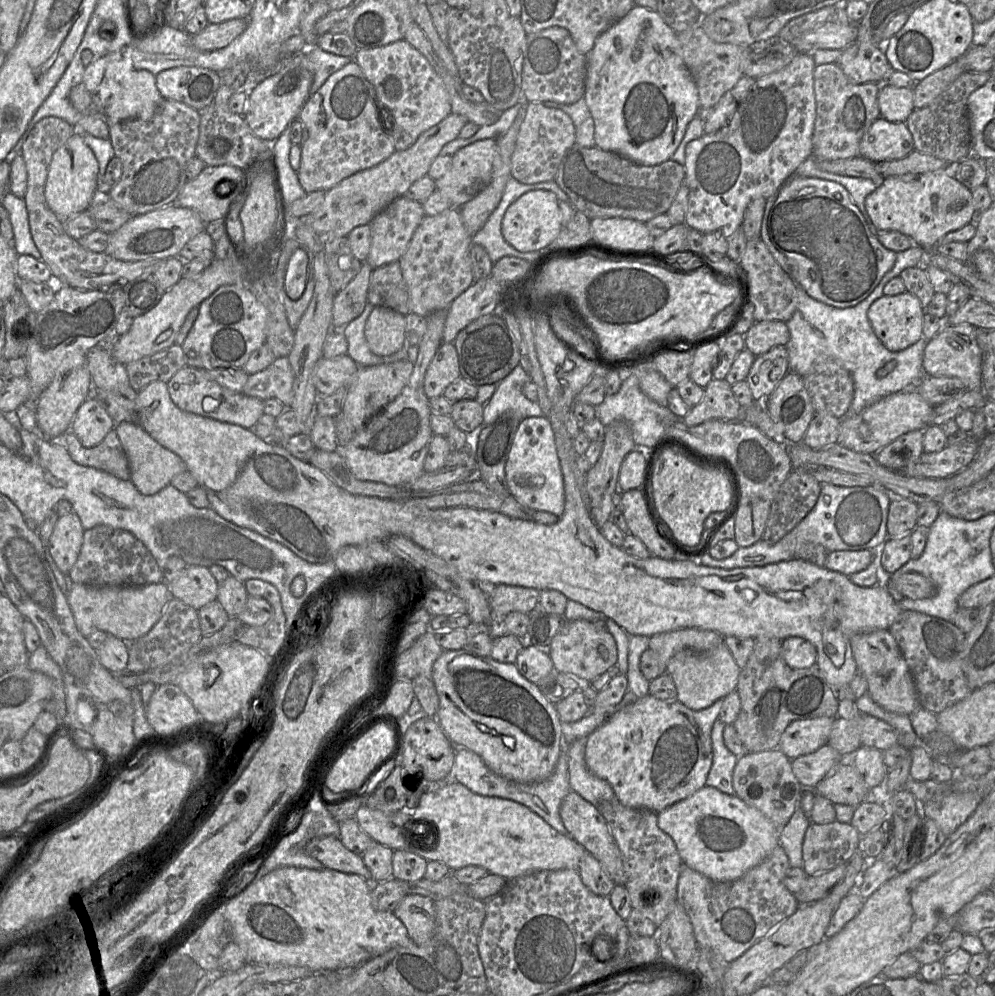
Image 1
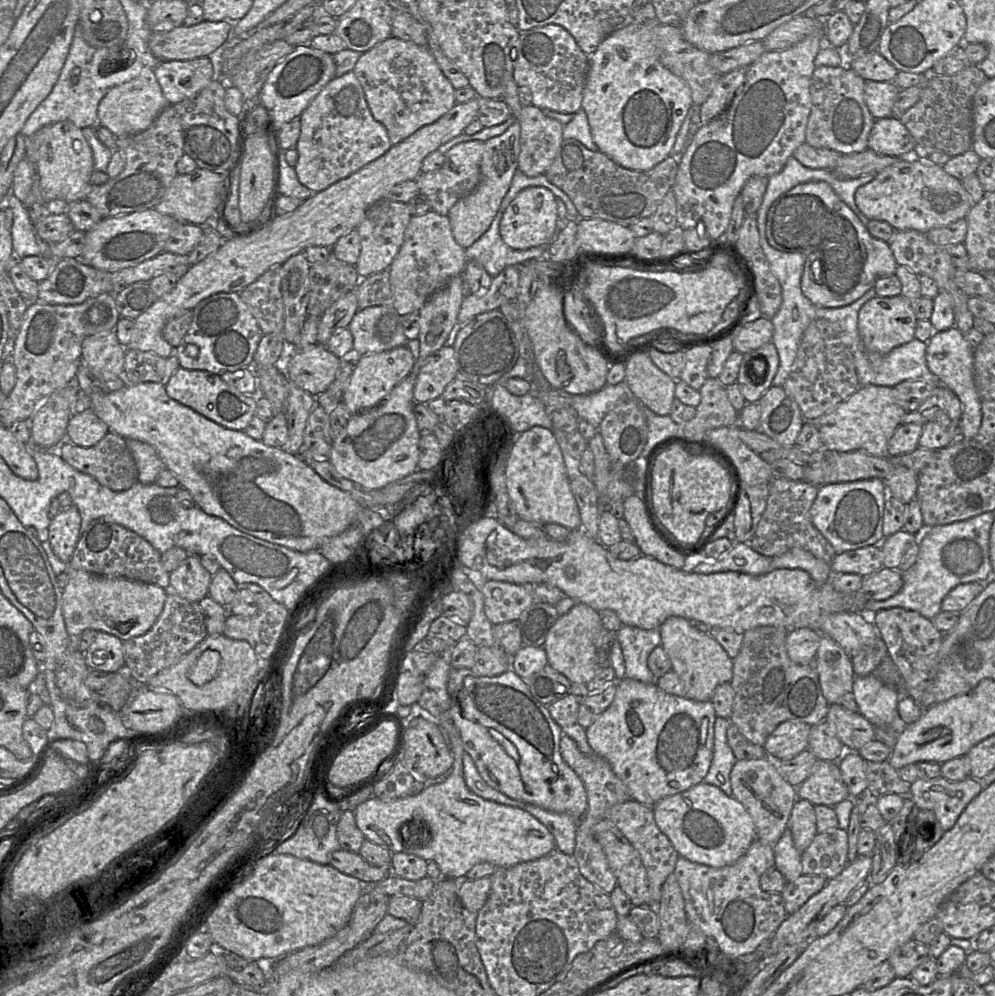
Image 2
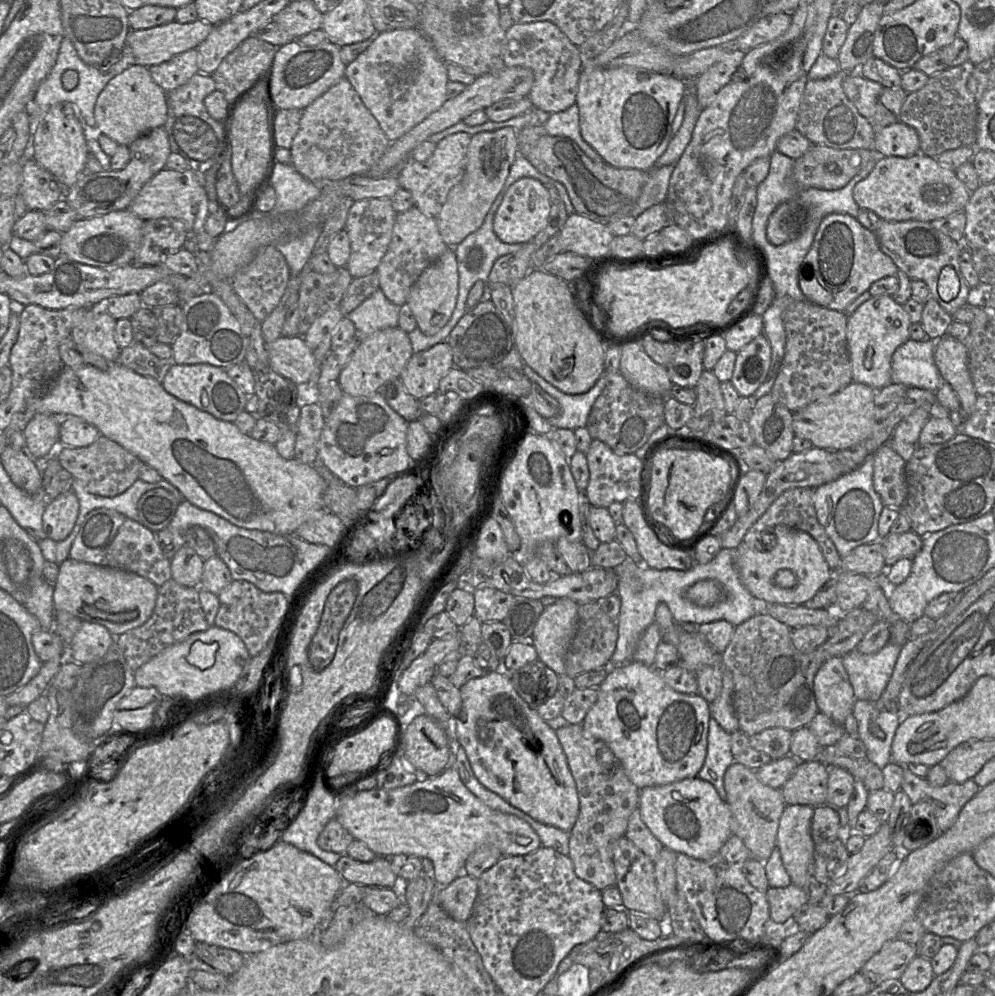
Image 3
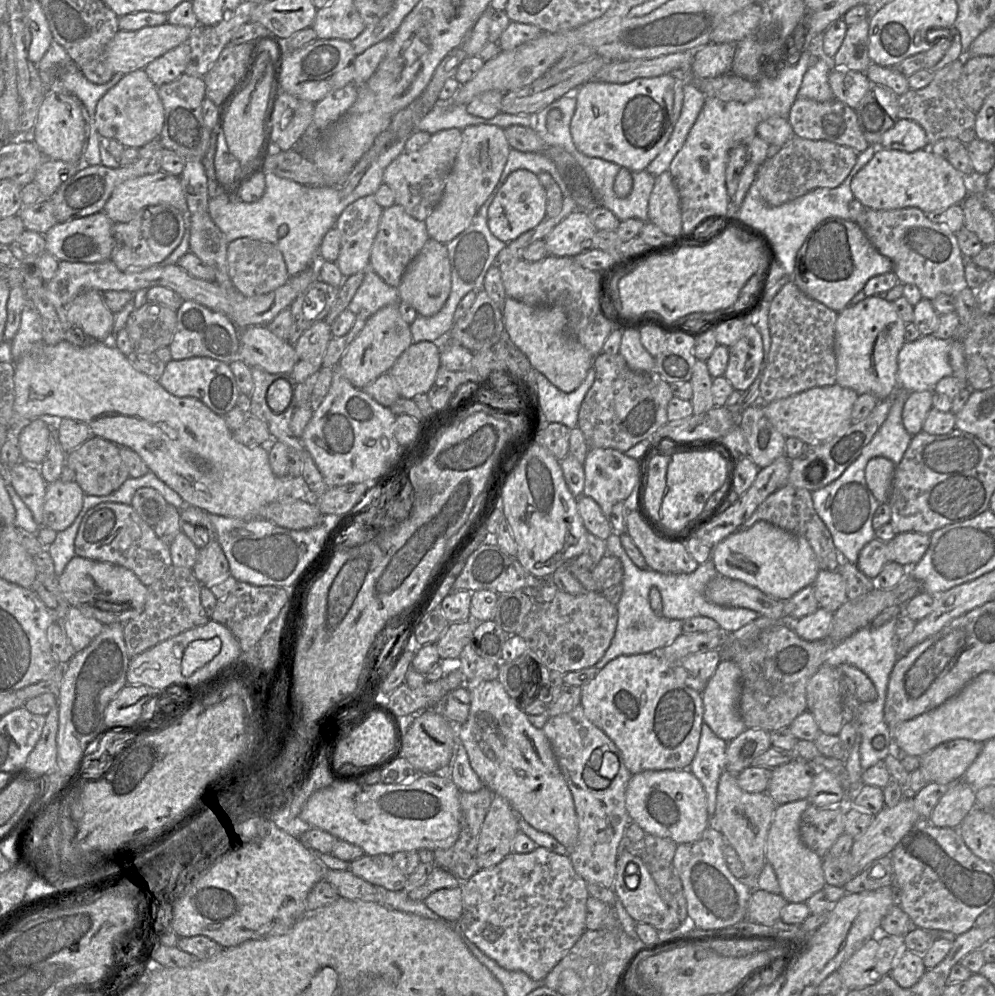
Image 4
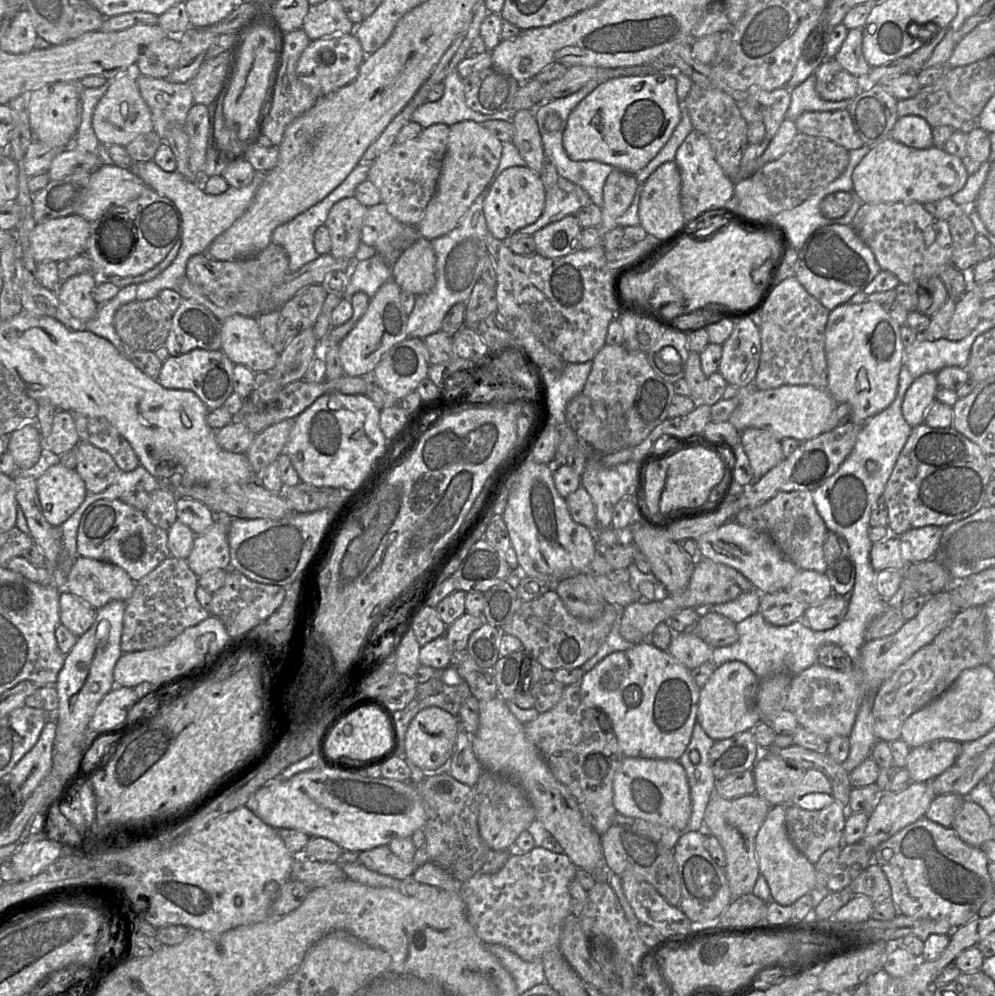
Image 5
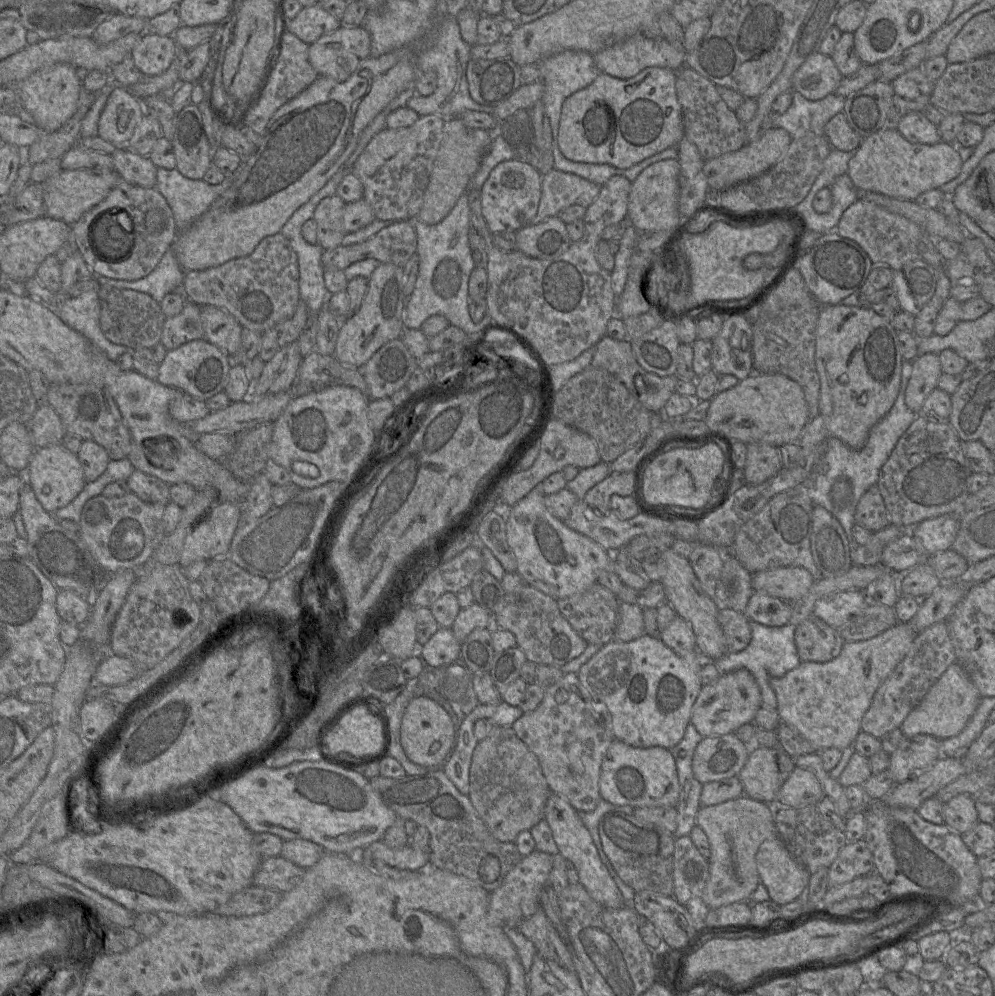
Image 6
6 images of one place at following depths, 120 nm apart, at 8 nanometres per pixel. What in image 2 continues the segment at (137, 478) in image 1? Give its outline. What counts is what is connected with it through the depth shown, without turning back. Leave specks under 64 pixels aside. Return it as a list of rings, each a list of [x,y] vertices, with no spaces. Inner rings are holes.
[[[127,438],[126,445],[138,469],[138,482],[149,485],[156,481],[159,472],[166,468],[156,449],[144,442]]]

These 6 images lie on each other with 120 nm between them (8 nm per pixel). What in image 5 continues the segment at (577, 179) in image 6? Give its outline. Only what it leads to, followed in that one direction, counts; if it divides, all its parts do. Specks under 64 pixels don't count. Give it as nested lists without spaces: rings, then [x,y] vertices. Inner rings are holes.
[[[559,176],[557,183],[545,189],[545,204],[541,216],[532,224],[516,233],[533,235],[546,225],[567,215],[574,215],[580,208],[591,203],[588,193],[573,182]]]

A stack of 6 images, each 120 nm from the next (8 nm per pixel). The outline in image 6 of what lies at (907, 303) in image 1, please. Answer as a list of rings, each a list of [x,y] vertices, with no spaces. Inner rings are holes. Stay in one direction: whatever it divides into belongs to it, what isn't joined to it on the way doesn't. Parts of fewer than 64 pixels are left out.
[[[843,304],[822,305],[816,329],[815,363],[820,378],[819,414],[822,416],[830,436],[840,439],[854,450],[860,450],[865,446],[871,428],[890,411],[898,396],[902,361],[903,357],[900,352],[897,331],[886,318],[880,316],[872,309],[861,306],[846,306]]]

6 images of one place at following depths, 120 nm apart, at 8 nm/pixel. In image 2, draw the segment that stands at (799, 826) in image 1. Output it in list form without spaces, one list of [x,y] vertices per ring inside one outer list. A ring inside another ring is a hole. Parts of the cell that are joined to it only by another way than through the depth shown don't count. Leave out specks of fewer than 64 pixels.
[[[787,827],[774,846],[775,868],[781,872],[787,882],[803,874],[801,855],[794,845],[791,830]]]

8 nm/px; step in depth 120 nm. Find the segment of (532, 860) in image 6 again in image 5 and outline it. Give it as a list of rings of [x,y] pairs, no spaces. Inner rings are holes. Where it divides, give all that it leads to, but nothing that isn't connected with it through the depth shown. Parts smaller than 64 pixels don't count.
[[[535,846],[531,851],[527,853],[516,853],[514,849],[510,850],[511,855],[500,871],[491,875],[485,874],[470,878],[469,880],[460,884],[459,894],[463,899],[469,923],[474,928],[477,936],[485,944],[503,945],[525,961],[541,960],[542,956],[548,950],[555,949],[557,947],[562,931],[562,924],[566,917],[571,914],[571,895],[569,886],[574,880],[576,880],[575,878],[578,867],[569,859],[566,854],[558,854],[543,847]]]

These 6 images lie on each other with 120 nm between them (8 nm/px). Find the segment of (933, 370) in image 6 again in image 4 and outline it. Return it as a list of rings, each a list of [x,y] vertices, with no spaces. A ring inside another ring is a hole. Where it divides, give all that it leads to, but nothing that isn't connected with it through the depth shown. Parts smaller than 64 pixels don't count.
[[[932,390],[910,392],[905,401],[902,422],[912,436],[922,431],[924,420],[932,408]]]

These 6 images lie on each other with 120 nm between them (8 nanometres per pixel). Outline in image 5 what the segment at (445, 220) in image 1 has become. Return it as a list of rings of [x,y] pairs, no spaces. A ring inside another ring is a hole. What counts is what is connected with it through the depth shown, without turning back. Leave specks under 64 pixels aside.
[[[383,203],[370,206],[363,219],[361,242],[372,246],[388,265],[393,265],[402,251],[394,249],[392,241],[402,233],[402,224],[395,219]]]

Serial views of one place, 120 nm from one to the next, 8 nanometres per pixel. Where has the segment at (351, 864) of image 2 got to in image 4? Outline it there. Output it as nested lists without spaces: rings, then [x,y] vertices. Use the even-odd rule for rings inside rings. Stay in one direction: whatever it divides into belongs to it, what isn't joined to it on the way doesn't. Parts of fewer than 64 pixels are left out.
[[[385,854],[363,855],[350,862],[348,870],[375,887],[383,887],[389,891],[404,890],[407,879],[395,866],[392,856]]]

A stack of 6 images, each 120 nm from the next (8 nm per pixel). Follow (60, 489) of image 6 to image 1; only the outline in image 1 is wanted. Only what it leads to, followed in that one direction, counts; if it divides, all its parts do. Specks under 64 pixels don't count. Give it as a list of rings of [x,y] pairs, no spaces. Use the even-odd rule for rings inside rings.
[[[75,512],[59,517],[48,542],[48,549],[58,568],[68,575],[76,563],[85,529]]]

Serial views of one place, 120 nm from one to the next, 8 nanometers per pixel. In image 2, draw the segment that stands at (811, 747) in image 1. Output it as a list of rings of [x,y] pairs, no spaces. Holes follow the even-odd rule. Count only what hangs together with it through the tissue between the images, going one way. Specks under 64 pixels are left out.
[[[789,720],[778,725],[763,748],[773,760],[790,759],[808,748],[810,725]]]

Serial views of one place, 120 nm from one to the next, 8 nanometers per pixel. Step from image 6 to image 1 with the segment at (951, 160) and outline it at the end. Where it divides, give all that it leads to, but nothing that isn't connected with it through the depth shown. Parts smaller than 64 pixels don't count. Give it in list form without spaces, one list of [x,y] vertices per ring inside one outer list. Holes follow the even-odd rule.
[[[949,170],[886,177],[881,185],[865,198],[865,208],[878,230],[899,231],[927,251],[934,250],[938,241],[947,233],[974,223],[977,216],[971,191],[956,180]]]

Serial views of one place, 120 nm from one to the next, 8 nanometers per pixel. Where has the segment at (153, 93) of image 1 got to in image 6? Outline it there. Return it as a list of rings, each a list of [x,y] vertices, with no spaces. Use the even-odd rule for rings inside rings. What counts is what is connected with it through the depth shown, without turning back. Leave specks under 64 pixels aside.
[[[115,84],[99,119],[98,136],[117,147],[128,147],[128,141],[145,114],[141,99]]]

